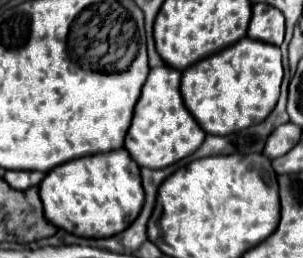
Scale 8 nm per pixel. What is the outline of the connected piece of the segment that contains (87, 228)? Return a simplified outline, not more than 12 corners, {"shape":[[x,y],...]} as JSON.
{"shape":[[125,148],[49,170],[47,220],[81,238],[123,232],[145,200]]}

